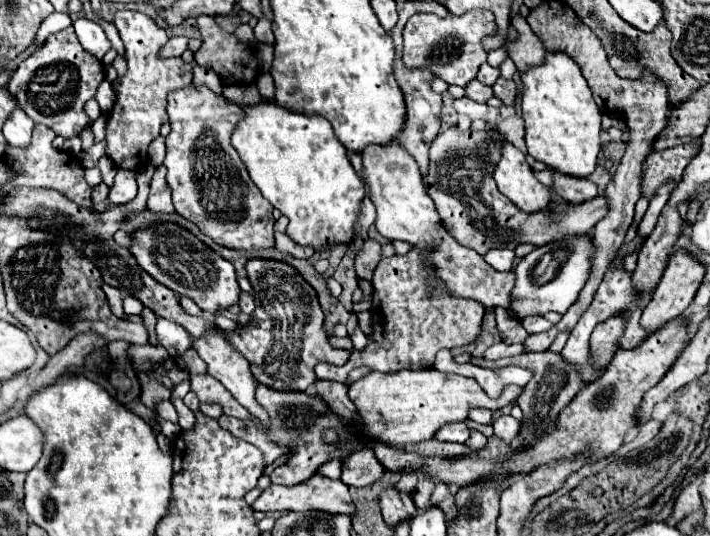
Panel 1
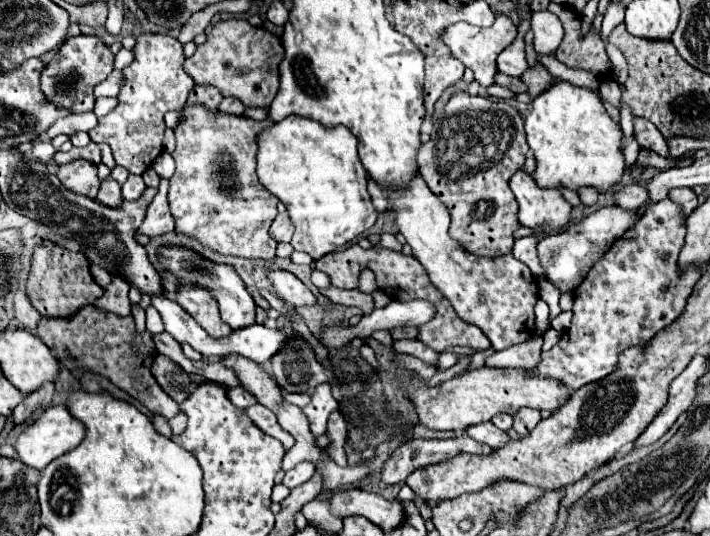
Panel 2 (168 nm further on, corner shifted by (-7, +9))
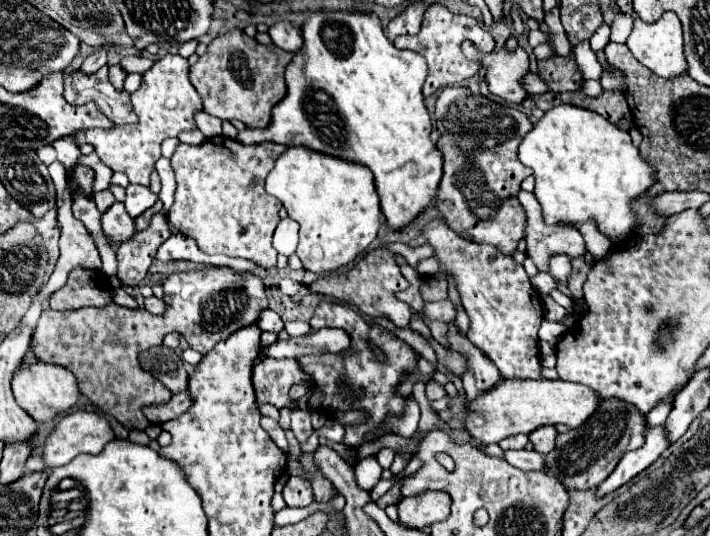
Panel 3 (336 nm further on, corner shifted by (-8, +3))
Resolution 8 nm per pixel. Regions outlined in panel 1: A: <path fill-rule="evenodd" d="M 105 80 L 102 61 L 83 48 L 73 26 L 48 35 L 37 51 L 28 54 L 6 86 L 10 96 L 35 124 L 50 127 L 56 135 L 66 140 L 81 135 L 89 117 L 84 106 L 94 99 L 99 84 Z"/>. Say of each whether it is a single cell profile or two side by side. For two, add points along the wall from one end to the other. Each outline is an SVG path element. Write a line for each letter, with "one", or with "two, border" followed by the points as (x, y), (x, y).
A: one

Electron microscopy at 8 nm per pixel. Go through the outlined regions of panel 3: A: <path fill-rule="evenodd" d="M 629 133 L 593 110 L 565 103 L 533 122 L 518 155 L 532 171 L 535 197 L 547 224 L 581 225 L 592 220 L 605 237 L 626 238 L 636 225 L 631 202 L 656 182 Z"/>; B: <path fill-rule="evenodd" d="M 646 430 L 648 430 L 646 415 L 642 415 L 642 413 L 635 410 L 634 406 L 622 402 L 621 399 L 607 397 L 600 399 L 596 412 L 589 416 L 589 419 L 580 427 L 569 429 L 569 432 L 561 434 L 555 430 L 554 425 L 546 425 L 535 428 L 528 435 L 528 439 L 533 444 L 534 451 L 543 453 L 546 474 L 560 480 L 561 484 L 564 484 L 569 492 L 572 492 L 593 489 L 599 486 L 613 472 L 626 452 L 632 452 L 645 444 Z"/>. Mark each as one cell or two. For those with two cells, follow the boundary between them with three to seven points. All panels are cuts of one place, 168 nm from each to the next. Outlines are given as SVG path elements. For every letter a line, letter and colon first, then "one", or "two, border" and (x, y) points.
A: one
B: two, border (558, 433), (555, 436), (555, 445), (552, 450), (543, 454)

